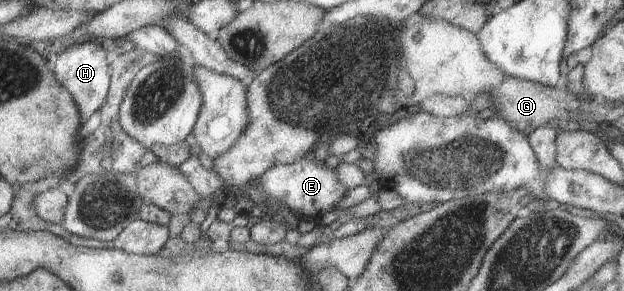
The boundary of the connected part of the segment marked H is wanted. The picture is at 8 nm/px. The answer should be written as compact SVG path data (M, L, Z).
M80 38L76 39L71 47L59 54L56 60L56 69L53 72L60 84L64 85L75 98L82 115L81 125L85 124L97 112L97 108L106 102L107 86L110 86L109 66L105 62L106 51L94 40Z

